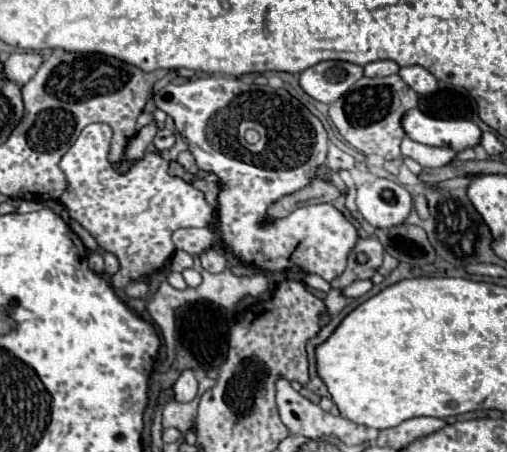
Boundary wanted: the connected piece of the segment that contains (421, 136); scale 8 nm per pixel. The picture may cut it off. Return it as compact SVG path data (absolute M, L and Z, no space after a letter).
M418 108L406 112L402 126L406 134L420 144L446 144L456 152L478 146L482 138L482 130L472 120L438 120L422 114Z

